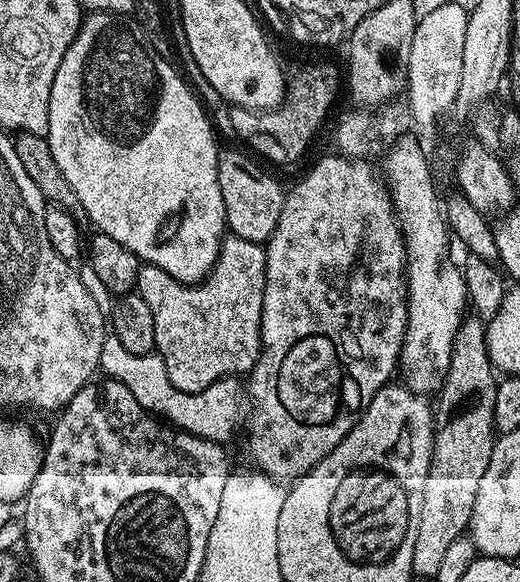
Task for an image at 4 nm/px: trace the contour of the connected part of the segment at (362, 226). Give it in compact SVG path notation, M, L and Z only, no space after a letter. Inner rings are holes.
M333 153L333 154L329 154L329 155L327 155L327 156L326 156L326 158L321 158L321 159L319 159L319 160L318 160L318 162L317 162L317 163L315 163L315 164L314 164L314 166L313 166L313 167L311 167L311 168L310 168L310 170L309 170L309 171L307 171L307 172L306 172L306 174L305 174L305 175L303 175L303 176L302 176L302 178L301 178L301 179L299 179L299 180L298 180L298 182L297 182L297 183L295 183L295 184L294 184L294 186L293 186L293 191L292 191L292 190L291 190L291 189L290 189L290 190L289 190L289 191L288 191L288 193L286 193L286 196L285 196L285 203L284 203L284 204L283 204L283 212L279 212L279 224L275 224L275 232L274 232L274 233L273 233L273 235L272 235L272 236L270 236L270 237L269 237L269 241L268 241L268 242L266 242L266 243L264 243L264 248L265 248L265 287L264 287L264 288L263 288L263 316L262 316L262 317L261 317L261 354L260 354L260 356L259 356L259 357L258 357L258 358L257 358L257 362L256 362L256 363L255 363L255 364L254 364L254 365L253 365L253 368L252 368L252 370L250 370L250 371L249 371L249 373L248 373L248 375L247 375L247 381L249 381L249 386L248 386L248 382L247 382L247 394L248 394L248 397L249 397L249 394L250 394L250 396L251 396L251 397L253 397L253 411L251 411L251 412L250 412L250 414L249 414L249 411L248 411L248 414L247 414L247 426L248 426L248 422L249 422L249 450L250 450L250 452L251 452L251 453L253 453L253 462L254 462L254 464L255 464L255 465L257 465L257 466L254 466L254 467L256 467L256 469L257 469L257 470L258 470L258 471L260 471L260 473L262 473L262 474L268 474L268 475L269 475L269 477L271 477L271 478L276 478L276 479L278 479L278 480L286 480L286 479L285 479L285 478L289 478L289 479L288 479L288 480L296 480L296 479L299 479L299 478L301 478L301 477L303 477L303 475L305 475L305 473L307 473L307 471L309 471L309 470L310 470L310 468L311 468L311 467L312 467L312 466L314 466L314 465L315 465L315 464L319 464L319 460L323 460L323 459L324 459L324 458L326 458L326 457L327 457L327 455L328 455L328 454L330 454L330 453L331 453L331 452L332 452L332 450L334 450L334 449L335 449L335 447L336 447L336 446L337 446L337 445L339 445L339 443L341 443L341 441L342 441L342 440L343 440L343 439L344 439L344 438L345 438L345 437L346 437L346 436L347 436L347 432L351 432L351 428L352 428L352 427L353 427L353 426L354 426L354 424L356 424L356 422L357 422L357 419L358 419L358 418L360 418L360 416L361 416L361 414L362 414L362 413L363 413L363 411L365 411L365 410L366 410L366 408L367 408L367 407L368 407L368 406L369 406L369 405L370 405L370 404L371 404L371 400L372 400L372 399L373 399L373 397L374 397L374 396L375 396L375 392L376 392L376 391L377 391L377 390L382 390L382 389L383 389L383 388L384 388L384 386L386 386L386 384L387 384L387 383L388 383L388 382L389 382L389 381L390 381L390 379L392 379L392 378L389 378L389 377L391 377L391 376L392 376L392 374L395 374L395 371L396 371L396 370L397 370L397 369L398 369L398 366L399 366L399 357L400 357L400 354L401 354L401 344L402 344L402 342L403 342L403 336L404 336L404 335L405 335L405 329L406 329L406 328L407 328L407 308L408 308L408 307L409 307L409 299L408 299L408 297L407 297L407 295L406 295L406 293L405 293L405 284L406 284L406 280L405 280L405 241L404 241L404 240L403 240L403 236L402 236L402 235L401 235L401 229L400 229L400 228L399 228L399 224L398 224L398 223L397 223L397 214L396 214L396 213L395 213L395 212L394 212L394 210L393 210L393 202L392 202L392 201L391 201L391 199L389 199L389 191L388 191L388 189L387 189L387 187L386 187L386 185L385 185L385 183L384 183L384 181L381 181L381 180L379 180L379 178L378 178L378 175L377 175L377 174L376 174L376 173L375 173L375 170L374 170L374 174L375 174L375 175L373 175L373 170L372 170L372 168L371 168L371 167L369 167L369 166L368 166L368 165L369 165L369 164L370 164L370 163L369 163L369 162L368 162L368 161L365 161L365 160L354 160L354 159L352 159L352 158L347 158L347 157L344 157L344 156L338 156L338 155L337 155L337 154L336 154L336 153Z

